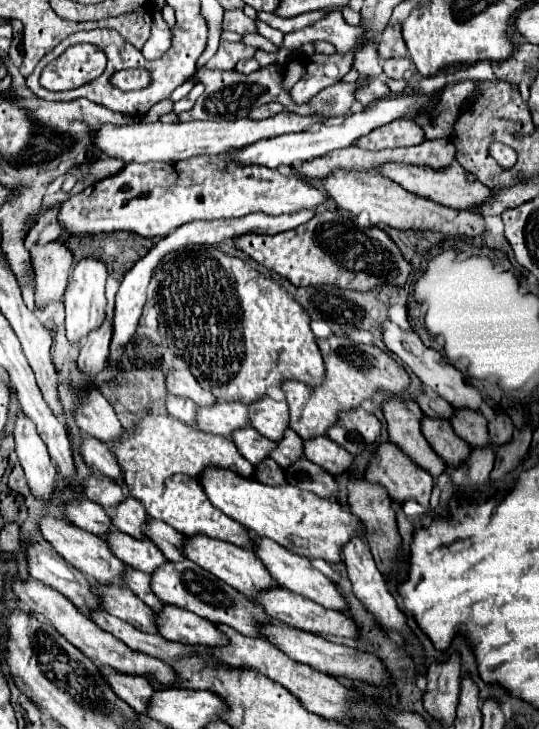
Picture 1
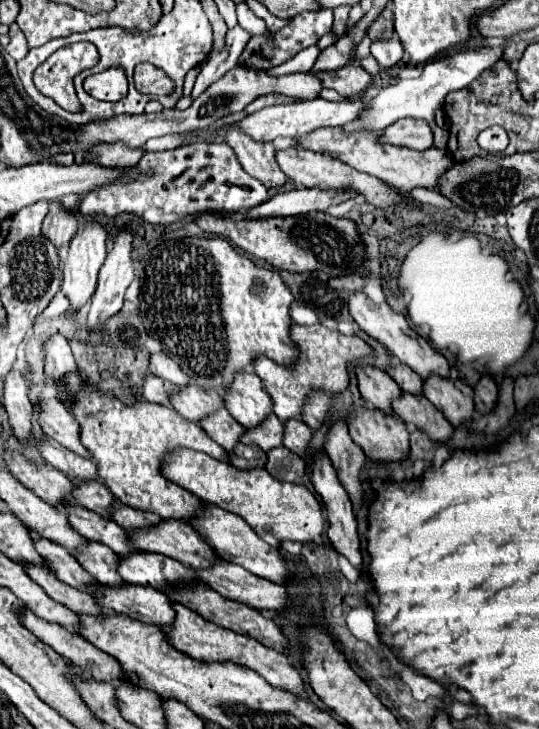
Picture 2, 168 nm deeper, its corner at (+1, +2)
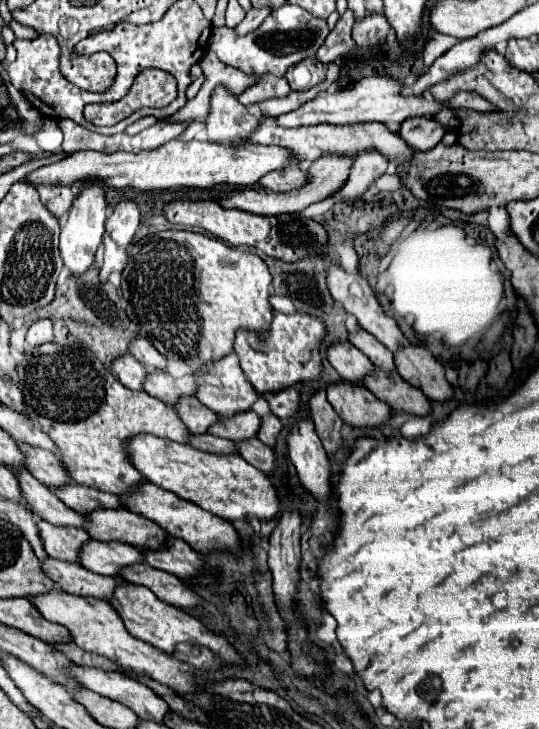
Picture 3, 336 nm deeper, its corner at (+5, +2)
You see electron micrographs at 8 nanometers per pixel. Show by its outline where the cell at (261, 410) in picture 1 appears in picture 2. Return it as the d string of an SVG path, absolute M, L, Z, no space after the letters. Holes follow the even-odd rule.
M237 372L233 384L225 388L223 404L241 426L253 428L265 420L273 402L255 372Z

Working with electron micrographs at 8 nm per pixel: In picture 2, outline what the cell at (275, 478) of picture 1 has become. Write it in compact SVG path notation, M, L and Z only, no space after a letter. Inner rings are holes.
M237 444L231 452L227 452L227 456L229 456L229 464L233 464L237 468L253 468L253 466L265 464L265 456L255 456L253 450L249 450L243 444Z

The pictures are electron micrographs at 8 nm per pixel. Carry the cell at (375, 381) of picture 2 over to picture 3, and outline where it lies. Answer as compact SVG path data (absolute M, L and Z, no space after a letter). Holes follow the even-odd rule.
M349 342L331 346L327 350L327 360L339 372L339 376L351 384L363 384L363 378L375 370L371 360L367 360L367 356Z

